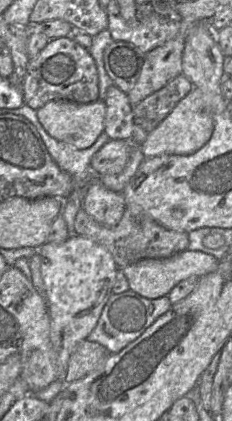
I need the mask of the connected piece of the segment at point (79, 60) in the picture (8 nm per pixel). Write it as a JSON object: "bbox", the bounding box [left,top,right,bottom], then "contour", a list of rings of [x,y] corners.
{"bbox":[22,37,99,110],"contour":[[[70,37],[49,39],[47,45],[29,59],[22,81],[24,103],[38,110],[55,99],[76,103],[91,103],[99,99],[99,84],[96,65],[88,49]]]}

